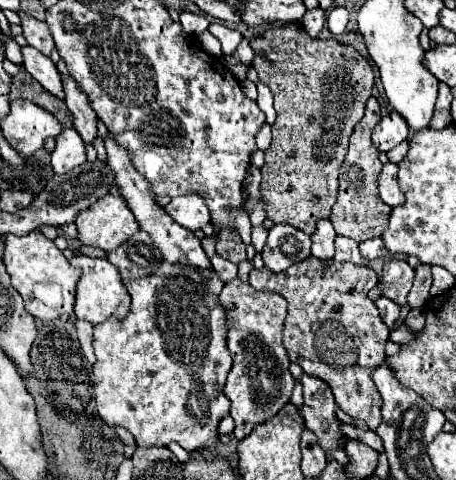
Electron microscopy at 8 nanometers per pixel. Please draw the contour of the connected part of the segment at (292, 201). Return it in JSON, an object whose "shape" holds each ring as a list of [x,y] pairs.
{"shape":[[[294,22],[268,28],[250,42],[250,48],[254,50],[252,68],[270,86],[276,110],[272,146],[266,150],[266,164],[262,166],[262,194],[268,218],[312,234],[316,220],[330,218],[338,194],[338,168],[346,156],[348,138],[362,120],[364,106],[372,96],[374,72],[368,60],[350,44],[314,40]]]}

